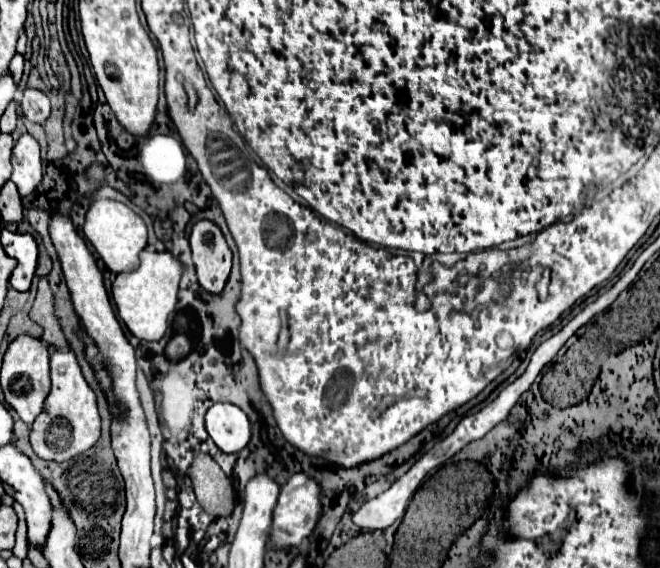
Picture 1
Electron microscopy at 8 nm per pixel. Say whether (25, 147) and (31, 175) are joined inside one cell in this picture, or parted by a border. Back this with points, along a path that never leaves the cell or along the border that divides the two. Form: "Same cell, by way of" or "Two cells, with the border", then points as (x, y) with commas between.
Same cell, by way of (34, 161)

